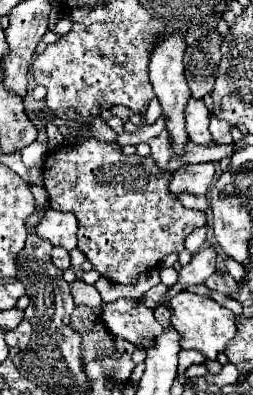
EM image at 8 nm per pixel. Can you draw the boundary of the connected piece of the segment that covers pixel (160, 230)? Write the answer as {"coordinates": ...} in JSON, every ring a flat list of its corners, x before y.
{"coordinates":[[86,138,84,142,66,142,62,146,58,146,56,150,52,150,44,162,44,186,46,186,46,192,50,196,50,208,52,210,60,210,60,212,72,212,76,214,79,222,79,231,77,233,78,248,86,254,86,258,92,262,94,270,98,270,104,278,112,280,112,282,124,282,124,284,134,284,138,280,138,274,140,272,146,272,146,270,152,270,160,264,160,260,170,254,170,252,182,252,184,250,184,238,198,226,204,226,206,224,206,214,200,212,200,210,188,210,184,208,178,198,174,194,168,192,168,176,172,174,162,174,154,160,150,156,142,158,138,154,134,156,124,156,120,146,114,146,114,144,108,144,108,142,102,142,102,140,96,140,96,138]]}

